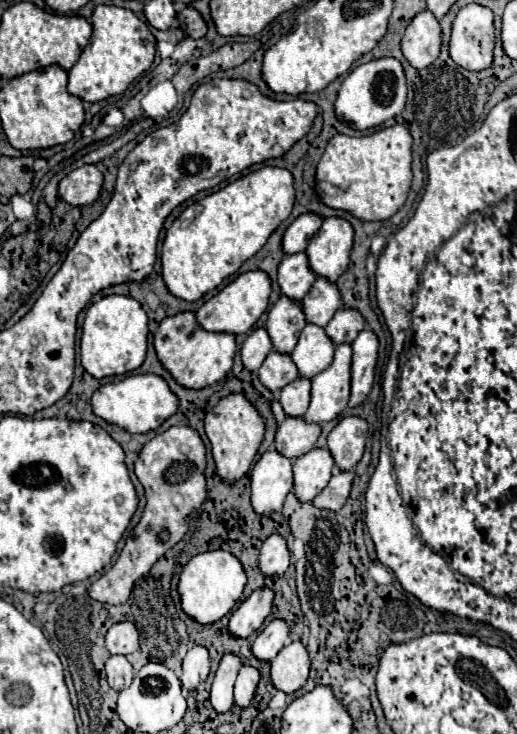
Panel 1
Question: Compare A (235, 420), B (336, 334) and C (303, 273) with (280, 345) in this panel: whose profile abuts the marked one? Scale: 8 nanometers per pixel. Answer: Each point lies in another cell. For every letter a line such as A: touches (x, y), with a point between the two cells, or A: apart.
A: apart
B: apart
C: touches (291, 297)

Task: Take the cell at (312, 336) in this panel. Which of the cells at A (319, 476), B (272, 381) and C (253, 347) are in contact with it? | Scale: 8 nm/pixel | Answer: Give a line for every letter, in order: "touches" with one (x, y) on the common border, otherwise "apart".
A: apart
B: touches (295, 364)
C: apart

